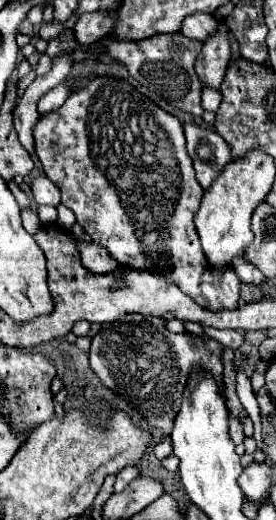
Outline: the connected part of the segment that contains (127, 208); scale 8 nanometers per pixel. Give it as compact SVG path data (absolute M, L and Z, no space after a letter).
M90 77L84 87L70 93L58 111L38 119L34 125L34 149L46 177L62 191L62 205L74 211L76 221L92 241L104 247L120 265L148 269L178 283L200 307L210 307L212 311L238 307L240 279L234 267L228 265L222 271L214 271L200 247L194 213L200 207L204 189L196 181L178 117L160 109L124 79Z

